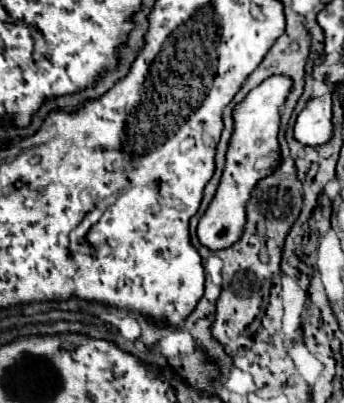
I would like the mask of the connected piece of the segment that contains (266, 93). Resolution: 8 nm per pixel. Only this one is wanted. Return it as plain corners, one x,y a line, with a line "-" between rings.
277,74
261,82
253,88
247,98
235,106
235,130
231,136
231,144
227,150
225,170
217,188
213,202
209,204
207,212
201,216
197,226
197,236
203,246
209,250
223,250
235,244
243,236
243,228
247,224
245,206
251,198
251,190
263,178
267,178
275,168
281,164
281,150
279,150
279,108
285,104
291,92
293,80

